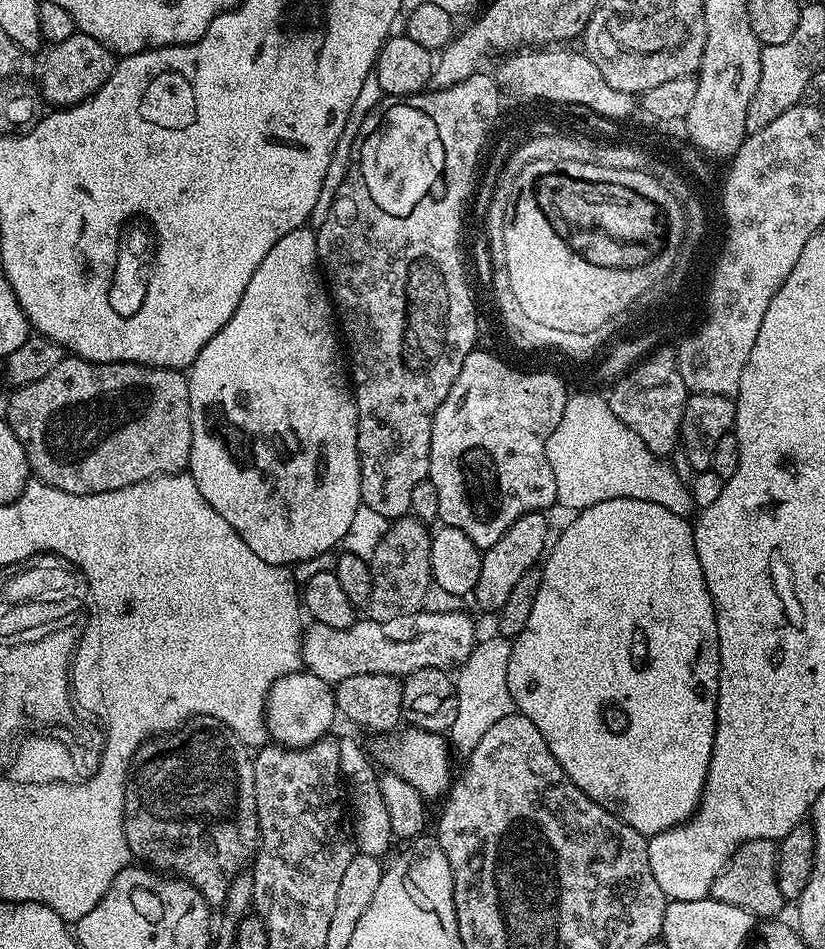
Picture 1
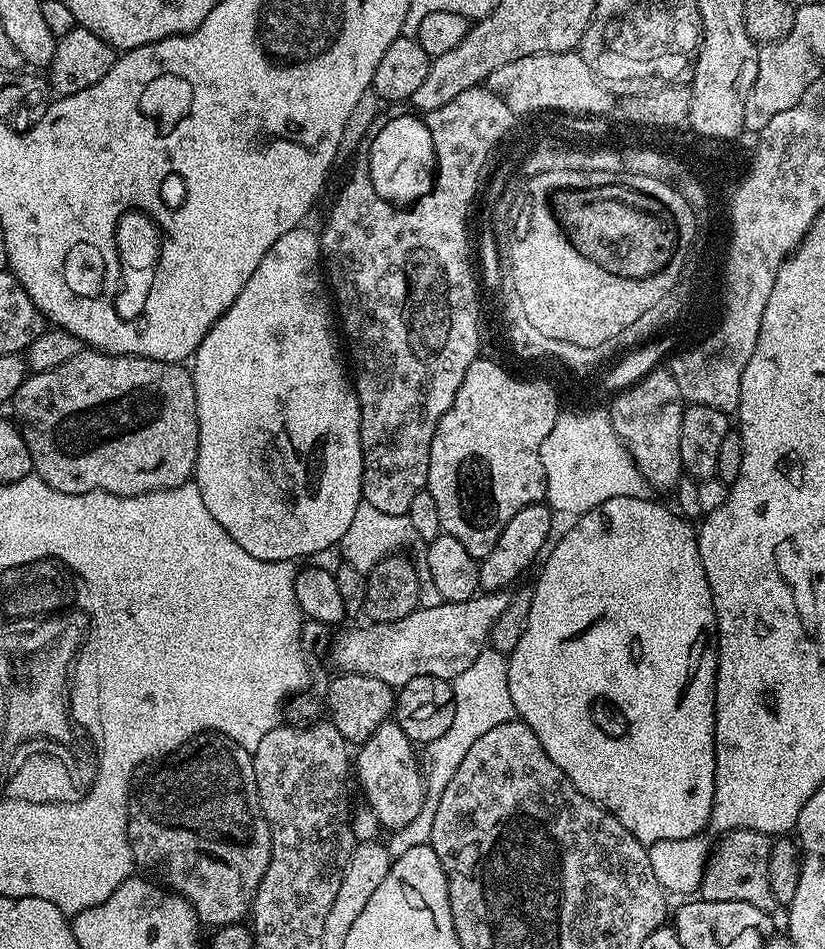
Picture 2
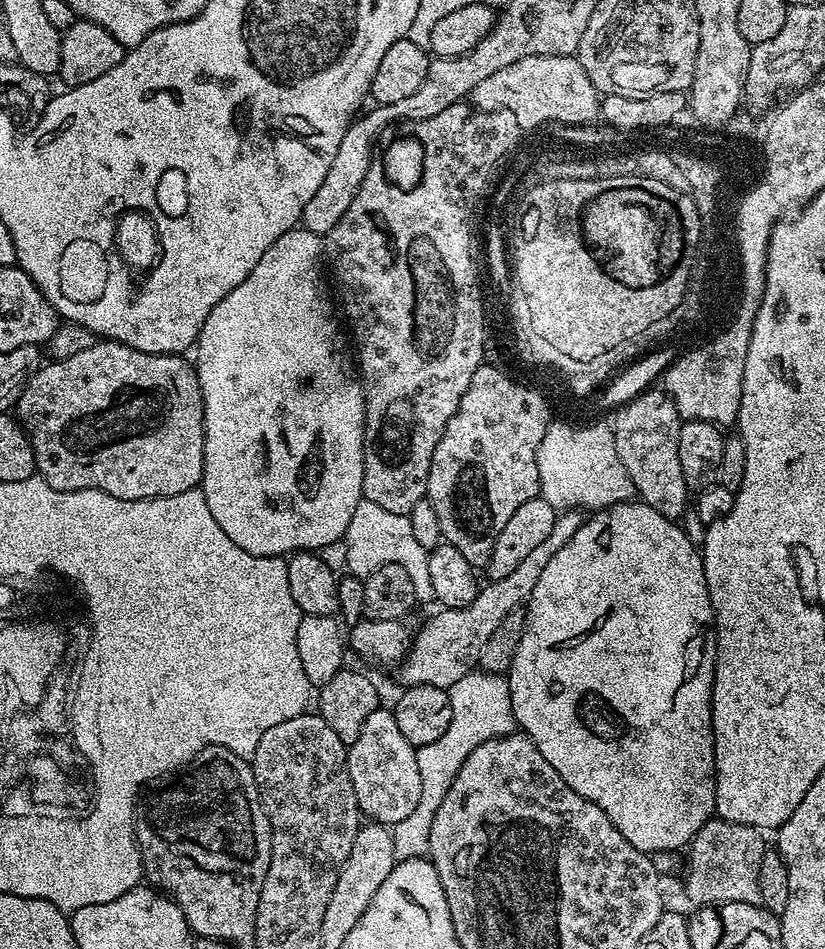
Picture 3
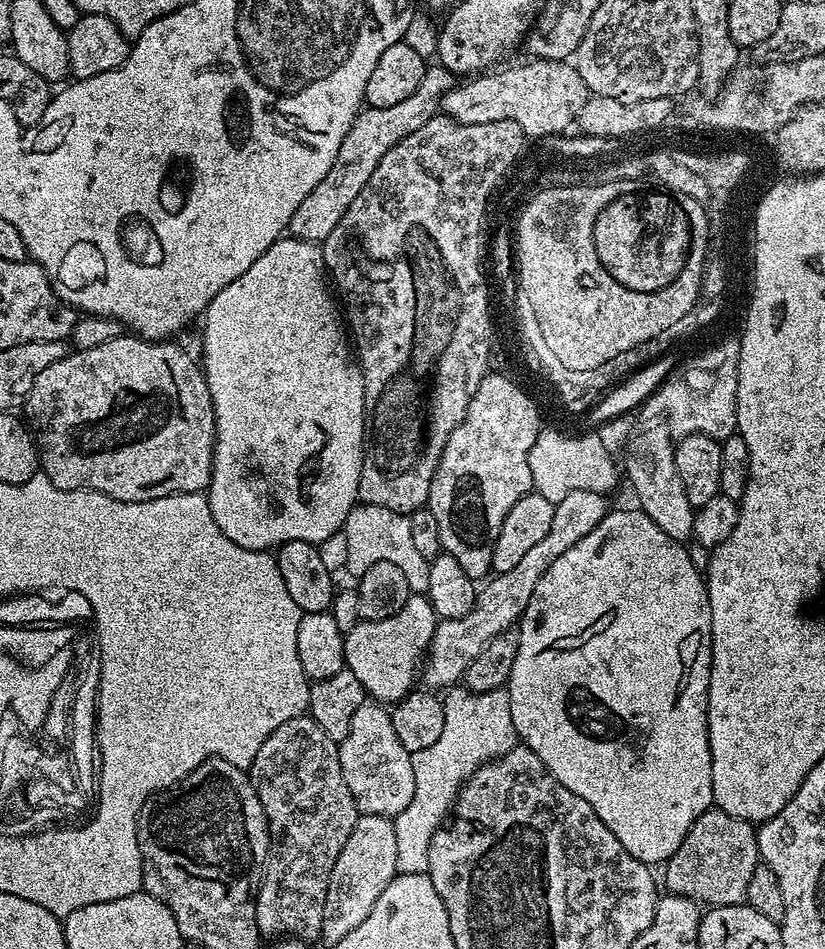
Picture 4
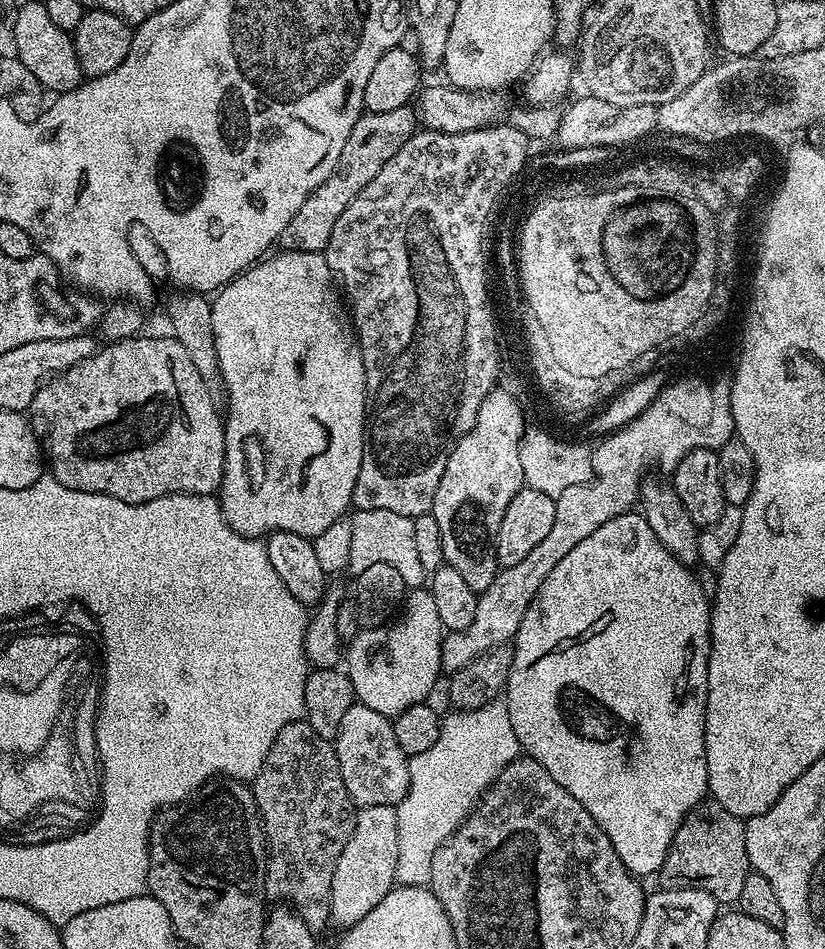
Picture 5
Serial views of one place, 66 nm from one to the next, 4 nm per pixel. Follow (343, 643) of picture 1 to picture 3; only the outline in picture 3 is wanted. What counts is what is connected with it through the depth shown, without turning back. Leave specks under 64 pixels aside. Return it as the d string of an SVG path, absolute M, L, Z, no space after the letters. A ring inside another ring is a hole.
M564 510L559 513L554 522L554 530L546 537L535 550L530 550L522 563L506 574L501 580L488 580L477 591L474 602L470 606L461 608L440 608L425 622L421 628L415 629L412 637L412 646L408 650L406 659L399 665L401 685L404 688L414 686L438 686L450 689L458 678L473 671L479 665L482 646L494 634L494 629L502 623L502 618L510 614L510 610L521 607L527 601L529 594L534 590L542 570L546 570L546 562L574 538L574 534L583 526L585 513L580 510Z

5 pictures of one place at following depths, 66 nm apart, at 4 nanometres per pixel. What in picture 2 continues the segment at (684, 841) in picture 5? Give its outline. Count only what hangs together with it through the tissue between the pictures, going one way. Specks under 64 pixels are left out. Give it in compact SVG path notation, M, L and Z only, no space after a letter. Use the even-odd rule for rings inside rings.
M735 828L733 832L725 832L719 837L720 841L708 853L708 863L704 866L702 882L698 889L699 899L710 902L750 902L750 906L758 906L765 910L777 907L774 894L770 890L770 876L768 863L770 862L770 850L772 840L754 830Z

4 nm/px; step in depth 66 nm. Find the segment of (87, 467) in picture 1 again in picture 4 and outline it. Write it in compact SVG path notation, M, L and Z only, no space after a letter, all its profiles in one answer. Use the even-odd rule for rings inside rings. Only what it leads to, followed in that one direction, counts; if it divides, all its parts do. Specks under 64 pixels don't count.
M125 334L125 335L123 335L123 336L119 336L119 337L118 337L118 338L110 338L110 342L102 342L102 346L93 346L93 347L92 347L92 348L91 348L91 350L82 350L82 351L81 351L81 352L78 352L78 351L75 351L75 350L72 350L72 351L69 351L69 353L68 353L68 355L67 355L67 356L64 356L64 357L62 357L62 358L61 358L61 359L60 359L60 360L59 360L59 361L58 361L58 362L54 362L54 366L46 366L46 370L42 370L42 374L38 374L38 378L34 378L34 386L33 386L33 387L32 387L32 389L31 389L31 390L30 390L30 394L29 394L29 395L28 395L28 398L27 398L27 401L26 401L26 409L27 409L27 408L28 408L28 416L27 416L27 415L26 415L26 420L27 420L27 423L28 423L28 424L29 424L29 425L30 425L30 431L31 431L31 433L32 433L32 435L33 435L33 437L34 437L34 439L35 439L35 441L36 441L36 450L37 450L37 453L38 453L38 464L39 464L39 467L40 467L40 468L41 468L41 469L42 469L42 472L43 472L43 475L45 475L45 476L47 476L47 478L48 478L48 480L49 480L49 482L51 482L51 484L53 484L53 485L54 485L54 486L58 486L58 487L59 487L59 488L61 488L61 489L62 489L62 490L66 490L66 491L67 491L67 492L78 492L78 491L81 491L81 490L87 490L87 491L90 491L90 492L101 492L101 493L102 493L102 494L106 494L106 495L107 495L107 496L109 496L109 497L110 497L110 498L114 498L114 499L115 499L115 500L121 500L121 501L122 501L122 502L150 502L150 501L151 501L151 500L153 500L153 499L154 499L154 498L162 498L162 497L163 497L163 496L173 496L173 495L174 495L174 494L182 494L182 493L183 493L183 492L204 492L204 491L205 491L205 489L207 489L207 486L208 486L208 484L209 484L209 482L211 482L211 481L212 481L212 463L213 463L213 462L214 462L214 442L215 442L215 441L216 441L216 419L215 419L215 418L214 418L214 406L213 406L213 405L212 405L212 399L211 399L211 398L210 398L210 390L209 390L209 389L208 389L208 383L207 383L207 382L206 382L206 378L205 378L205 377L204 377L204 370L203 370L203 367L201 367L201 365L200 365L200 364L199 364L199 363L197 363L197 361L196 361L196 364L195 364L195 362L194 362L194 361L192 361L192 356L191 356L191 354L190 354L190 353L188 353L188 352L187 352L187 350L186 350L186 349L184 349L184 348L179 348L179 346L178 346L178 345L176 345L176 344L172 344L172 343L176 343L176 342L169 342L169 341L168 341L168 340L158 340L158 341L155 341L155 342L153 342L153 341L150 341L150 340L145 340L145 339L144 339L144 337L143 337L143 336L141 336L141 335L139 335L139 334Z

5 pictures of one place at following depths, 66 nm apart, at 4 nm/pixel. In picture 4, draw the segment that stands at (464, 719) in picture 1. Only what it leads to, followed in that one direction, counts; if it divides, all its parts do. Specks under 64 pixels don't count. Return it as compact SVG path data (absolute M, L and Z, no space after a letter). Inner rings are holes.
M463 686L447 689L444 701L442 735L426 750L412 753L414 766L414 798L402 814L394 817L398 829L398 869L400 872L427 872L430 838L449 819L456 795L474 770L489 760L517 747L514 718L510 718L510 698L507 687L489 692L469 692Z

